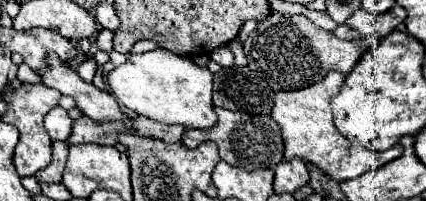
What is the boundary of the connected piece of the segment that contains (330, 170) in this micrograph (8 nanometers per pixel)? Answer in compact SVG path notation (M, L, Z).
M329 71L325 79L319 83L297 89L297 91L279 91L275 93L275 105L271 111L271 117L281 123L281 135L285 141L285 159L299 157L303 161L309 161L317 165L323 173L337 181L347 181L353 177L359 177L361 173L381 167L393 159L397 159L403 153L403 145L393 145L387 151L367 151L363 147L353 147L347 137L343 137L335 123L333 123L333 113L329 107L331 97L335 97L345 83L345 75L337 71Z

